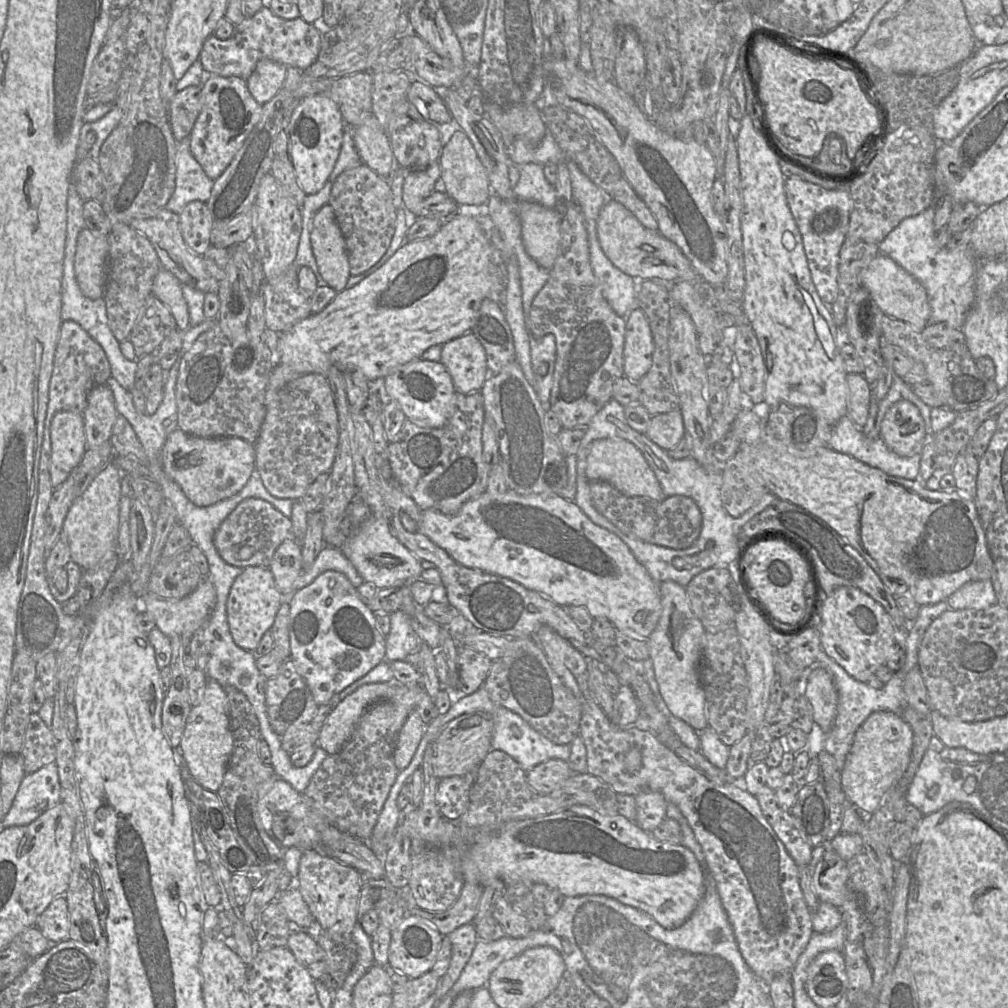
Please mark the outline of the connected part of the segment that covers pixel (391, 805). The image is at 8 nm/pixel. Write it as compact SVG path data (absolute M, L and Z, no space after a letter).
M414 757L405 769L399 771L379 815L377 824L373 829L370 839L368 840L370 849L383 863L384 868L388 851L393 844L396 828L401 821L402 813L397 806L397 799L404 783L415 771L413 767L410 767L413 759Z

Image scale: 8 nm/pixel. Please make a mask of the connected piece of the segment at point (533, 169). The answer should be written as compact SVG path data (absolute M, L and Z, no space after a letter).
M527 163L518 167L520 178L517 185L513 187L516 200L533 201L547 208L555 208L555 189L545 178L543 166Z

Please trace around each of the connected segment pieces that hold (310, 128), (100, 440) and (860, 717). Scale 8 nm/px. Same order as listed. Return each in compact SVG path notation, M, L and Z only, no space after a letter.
M327 95L304 98L293 111L287 127L288 154L297 182L306 195L318 193L333 171L341 150L344 123L339 106Z
M107 384L98 385L88 393L83 411L87 448L98 448L110 441L117 415L114 394Z
M823 650L817 657L817 663L805 668L796 682L796 692L805 689L807 679L815 666L821 666L832 676L837 693L837 715L833 727L825 733L824 750L832 755L847 755L853 745L856 731L870 714L876 711L890 711L902 715L903 709L908 705L903 690L903 681L906 674L894 673L892 678L881 689L869 687L866 683L852 678L839 664L831 659Z

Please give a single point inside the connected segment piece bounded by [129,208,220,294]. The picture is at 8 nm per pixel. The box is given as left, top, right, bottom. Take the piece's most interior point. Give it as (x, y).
(163, 230)

